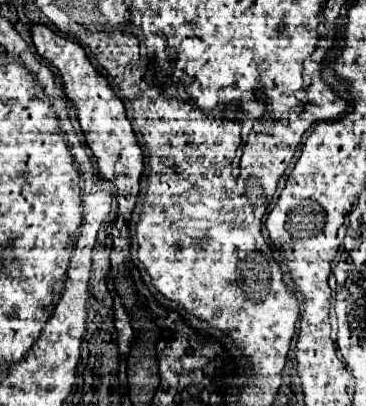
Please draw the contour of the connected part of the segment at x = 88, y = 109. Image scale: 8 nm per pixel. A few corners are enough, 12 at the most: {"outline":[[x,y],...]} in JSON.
{"outline":[[46,25],[36,51],[60,71],[102,179],[129,221],[144,171],[122,101],[82,45]]}

